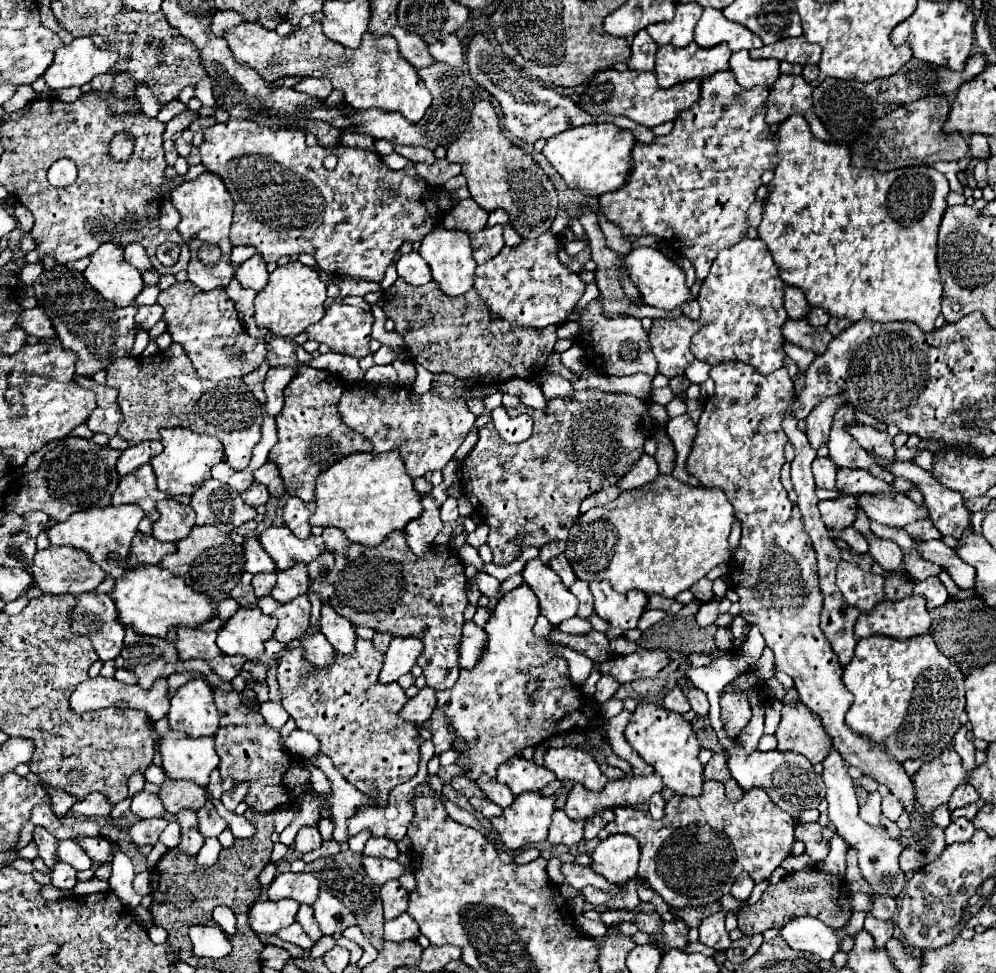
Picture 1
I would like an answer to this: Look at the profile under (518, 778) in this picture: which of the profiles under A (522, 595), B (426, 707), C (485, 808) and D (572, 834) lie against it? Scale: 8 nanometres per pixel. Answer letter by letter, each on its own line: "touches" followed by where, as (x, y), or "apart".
A: touches (503, 763)
B: apart
C: apart
D: apart

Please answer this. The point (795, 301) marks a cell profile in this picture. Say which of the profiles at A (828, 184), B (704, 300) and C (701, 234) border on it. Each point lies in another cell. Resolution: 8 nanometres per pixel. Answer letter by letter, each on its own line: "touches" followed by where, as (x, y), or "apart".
A: touches (800, 290)
B: touches (782, 301)
C: apart

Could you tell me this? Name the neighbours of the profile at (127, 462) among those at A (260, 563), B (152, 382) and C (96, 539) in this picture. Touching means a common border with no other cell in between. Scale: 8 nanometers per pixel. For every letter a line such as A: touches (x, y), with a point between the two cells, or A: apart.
A: apart
B: touches (144, 440)
C: apart

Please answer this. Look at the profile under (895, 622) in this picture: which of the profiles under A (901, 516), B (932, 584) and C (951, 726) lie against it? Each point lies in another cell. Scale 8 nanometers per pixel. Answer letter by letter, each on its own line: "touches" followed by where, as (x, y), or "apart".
A: apart
B: touches (924, 598)
C: touches (892, 637)

